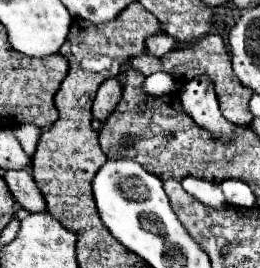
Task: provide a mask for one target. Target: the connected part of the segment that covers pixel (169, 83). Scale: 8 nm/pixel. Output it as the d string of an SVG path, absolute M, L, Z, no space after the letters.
M156 72L156 74L152 74L152 76L148 76L144 80L144 90L148 94L154 94L154 96L158 96L158 94L170 94L176 88L178 86L176 86L174 76L172 74L166 74L166 72Z

